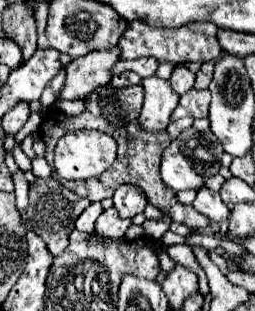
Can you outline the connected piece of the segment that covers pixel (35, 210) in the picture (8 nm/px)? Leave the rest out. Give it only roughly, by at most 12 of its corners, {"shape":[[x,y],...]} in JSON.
{"shape":[[56,179],[30,185],[26,221],[58,257],[90,205]]}

